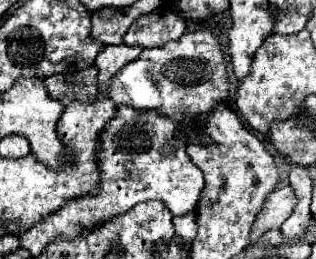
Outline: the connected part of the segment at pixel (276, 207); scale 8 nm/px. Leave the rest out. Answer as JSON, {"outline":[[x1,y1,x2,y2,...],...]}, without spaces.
{"outline":[[280,187,272,191,266,197,260,213,256,215,256,221,250,231,250,241,256,243,266,231,278,229,288,219,288,213,292,213,292,205,296,205,296,197,292,197,290,187]]}

